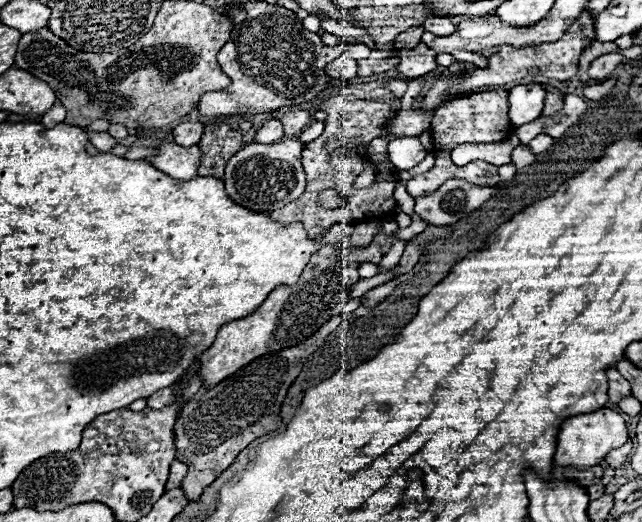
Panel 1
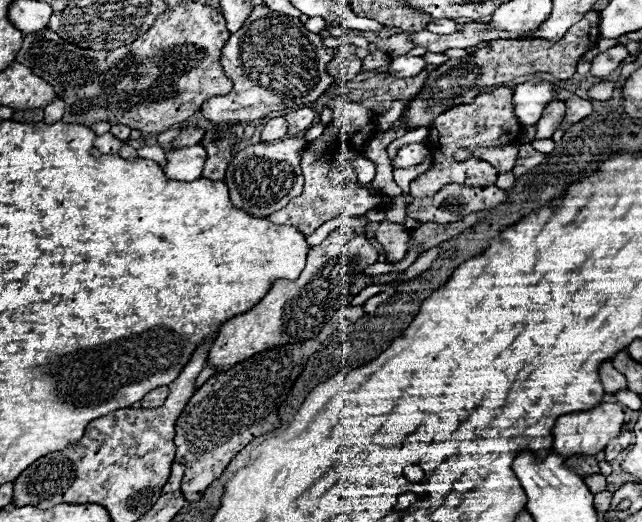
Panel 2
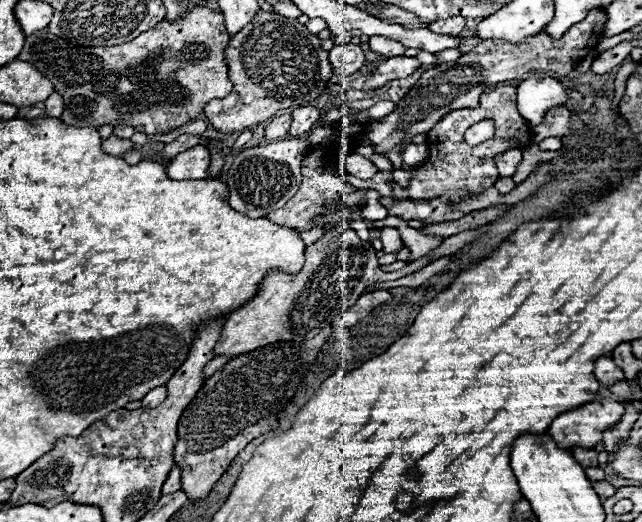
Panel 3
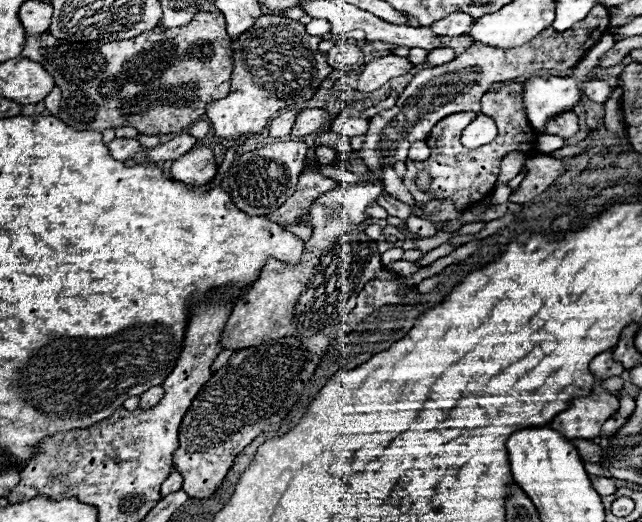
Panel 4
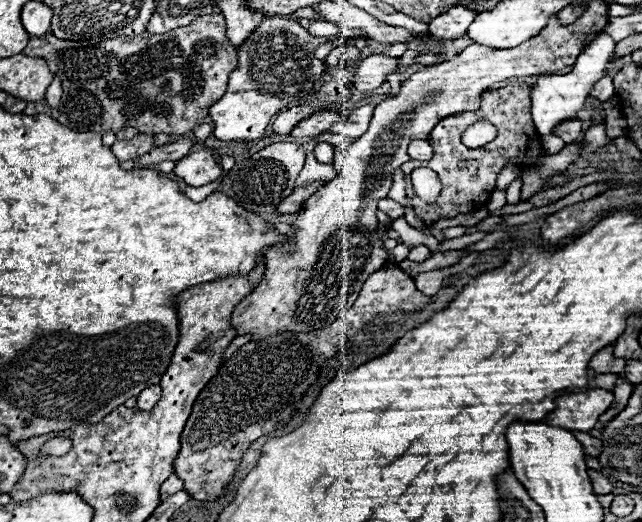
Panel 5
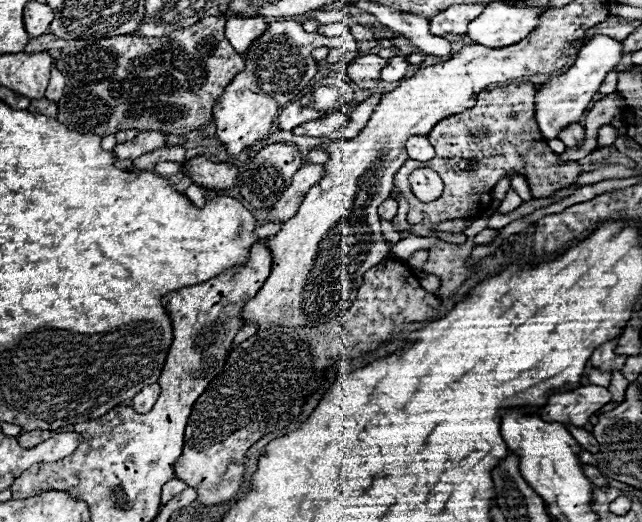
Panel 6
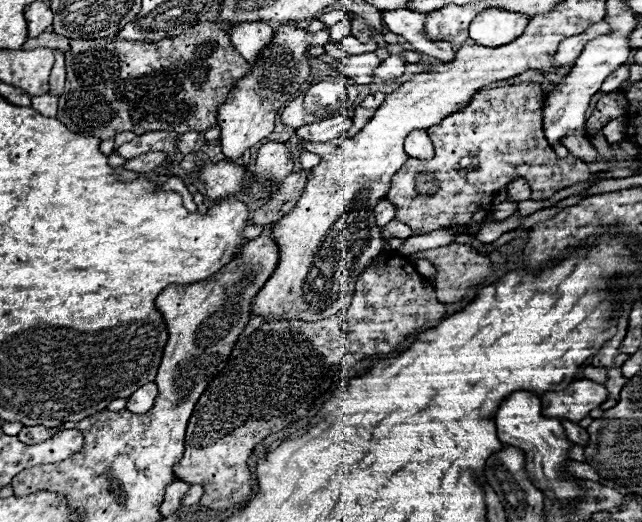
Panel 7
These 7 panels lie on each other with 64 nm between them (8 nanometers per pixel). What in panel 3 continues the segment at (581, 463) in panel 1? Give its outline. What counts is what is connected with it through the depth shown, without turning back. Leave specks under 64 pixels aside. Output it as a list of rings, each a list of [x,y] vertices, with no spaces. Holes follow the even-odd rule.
[[[598,396],[588,406],[560,414],[548,428],[548,434],[564,450],[576,446],[596,448],[604,440],[604,432],[612,430],[622,414],[624,406],[620,402]]]

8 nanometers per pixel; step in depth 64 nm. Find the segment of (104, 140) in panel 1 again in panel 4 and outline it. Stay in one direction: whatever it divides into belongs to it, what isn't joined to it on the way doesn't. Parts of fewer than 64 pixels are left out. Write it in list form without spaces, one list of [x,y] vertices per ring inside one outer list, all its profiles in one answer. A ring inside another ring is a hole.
[[[114,138],[110,144],[110,154],[116,158],[116,160],[126,160],[130,156],[134,156],[136,152],[142,150],[142,146],[138,144],[138,140],[130,140],[130,138]]]

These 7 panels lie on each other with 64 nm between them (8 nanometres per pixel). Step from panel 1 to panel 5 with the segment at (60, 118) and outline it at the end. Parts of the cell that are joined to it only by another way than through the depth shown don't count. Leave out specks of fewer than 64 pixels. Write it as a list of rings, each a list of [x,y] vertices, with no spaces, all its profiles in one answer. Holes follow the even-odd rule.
[[[54,78],[54,82],[48,86],[46,102],[48,102],[48,106],[56,108],[56,106],[58,106],[58,102],[60,102],[60,98],[62,98],[62,86],[60,86],[60,80],[58,80],[58,78]]]

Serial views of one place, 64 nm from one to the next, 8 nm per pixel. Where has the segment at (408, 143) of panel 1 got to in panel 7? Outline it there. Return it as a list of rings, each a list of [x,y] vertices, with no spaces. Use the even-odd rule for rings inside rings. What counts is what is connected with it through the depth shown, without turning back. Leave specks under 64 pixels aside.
[[[414,130],[412,134],[408,134],[406,138],[406,154],[410,158],[420,158],[420,160],[428,160],[434,156],[434,146],[428,138],[426,132],[422,130]]]

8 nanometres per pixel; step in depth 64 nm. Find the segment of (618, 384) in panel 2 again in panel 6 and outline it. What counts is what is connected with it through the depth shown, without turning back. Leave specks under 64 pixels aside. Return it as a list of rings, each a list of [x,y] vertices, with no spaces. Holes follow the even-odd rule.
[[[616,338],[616,340],[612,340],[612,342],[602,344],[602,346],[600,346],[600,348],[598,348],[598,350],[592,354],[592,358],[590,358],[592,368],[602,370],[602,372],[622,370],[624,362],[626,362],[626,356],[616,356],[616,354],[614,354],[616,342],[618,342],[618,338]]]

